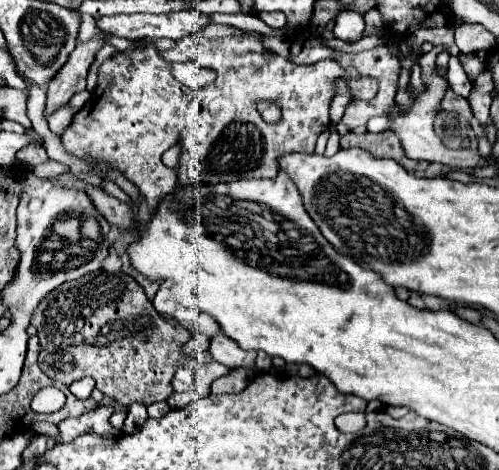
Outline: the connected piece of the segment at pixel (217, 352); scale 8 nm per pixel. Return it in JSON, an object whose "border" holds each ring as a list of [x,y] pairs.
{"border":[[[218,333],[218,335],[214,335],[210,339],[210,355],[212,355],[214,361],[226,365],[228,369],[234,369],[234,367],[250,367],[250,369],[254,369],[256,351],[240,349],[238,343],[234,343],[224,333]]]}

